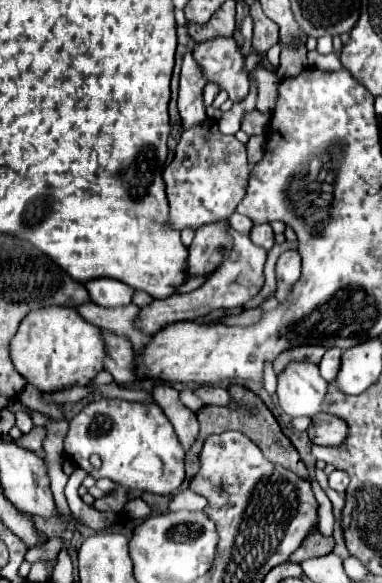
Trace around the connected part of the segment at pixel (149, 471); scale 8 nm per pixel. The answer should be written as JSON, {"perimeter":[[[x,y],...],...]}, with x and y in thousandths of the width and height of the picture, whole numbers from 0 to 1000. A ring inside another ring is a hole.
{"perimeter":[[[267,684],[230,691],[188,722],[183,722],[183,739],[168,756],[168,774],[194,787],[194,794],[215,804],[225,804],[246,822],[283,818],[298,828],[351,839],[351,842],[393,842],[414,849],[440,849],[471,839],[482,825],[482,770],[466,756],[466,746],[455,732],[445,732],[429,705],[414,698],[414,691],[387,688],[387,691],[340,691],[325,684]],[[257,777],[267,784],[267,801],[246,804],[236,798],[236,780]]]}

